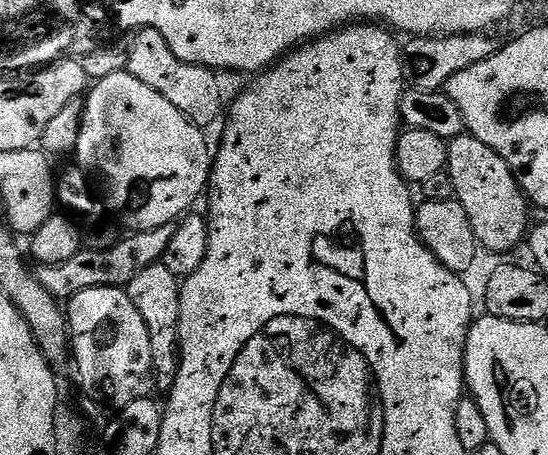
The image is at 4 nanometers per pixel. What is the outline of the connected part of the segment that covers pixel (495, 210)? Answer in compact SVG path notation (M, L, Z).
M468 133L450 140L447 170L455 183L455 198L463 205L463 209L467 209L467 217L471 217L471 229L475 229L477 242L484 250L486 247L489 251L513 251L520 243L522 246L526 242L531 230L531 222L529 223L531 204L517 184L513 170L490 146L484 145L478 138Z

